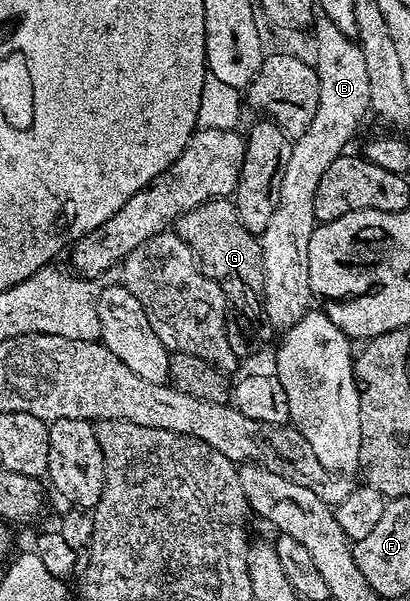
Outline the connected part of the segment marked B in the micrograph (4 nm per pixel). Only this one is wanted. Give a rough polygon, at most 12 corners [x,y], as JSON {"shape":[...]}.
{"shape":[[315,17],[320,104],[293,139],[260,236],[264,318],[312,302],[308,240],[320,178],[371,113],[362,47]]}

